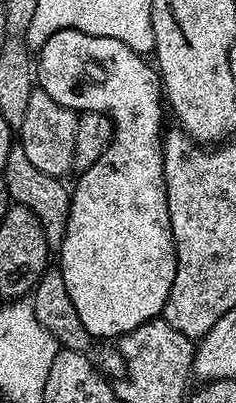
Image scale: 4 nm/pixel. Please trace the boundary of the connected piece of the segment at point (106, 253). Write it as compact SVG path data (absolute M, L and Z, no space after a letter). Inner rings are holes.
M65 29L56 31L42 48L36 53L36 81L45 93L52 95L56 103L60 103L66 109L72 109L78 113L88 111L100 111L110 117L110 122L114 125L114 142L92 163L92 167L81 170L79 179L72 185L70 194L70 214L68 215L68 231L64 235L64 243L60 250L62 262L60 268L64 287L68 287L68 295L72 295L72 303L76 303L76 315L80 315L80 323L85 332L90 332L94 337L111 337L117 339L126 333L136 331L144 323L161 318L162 308L168 299L168 291L172 291L172 279L176 279L176 255L174 254L174 236L170 230L170 216L168 215L168 199L166 198L166 180L164 179L164 155L162 154L162 139L164 128L162 129L162 109L164 113L164 90L162 88L162 78L158 75L158 70L153 64L150 65L145 56L137 53L132 47L120 43L120 39L111 37L97 37L88 35L84 31L75 29Z

